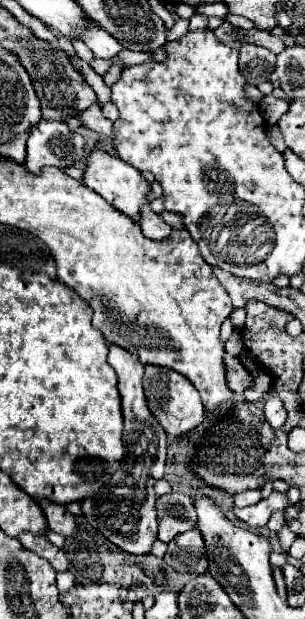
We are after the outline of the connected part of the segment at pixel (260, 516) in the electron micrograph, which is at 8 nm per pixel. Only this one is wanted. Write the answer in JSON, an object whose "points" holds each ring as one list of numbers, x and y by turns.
{"points":[[271,493,271,497,261,499,255,505,249,505,249,507,243,507,243,509,233,507,231,511,233,511,233,515,239,521,243,521,243,523,247,523,251,527,265,527,267,521,269,521,269,517,271,517,271,513,285,509,285,505,287,505,287,495,283,495,283,493]]}

